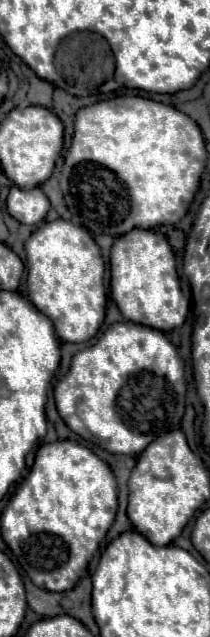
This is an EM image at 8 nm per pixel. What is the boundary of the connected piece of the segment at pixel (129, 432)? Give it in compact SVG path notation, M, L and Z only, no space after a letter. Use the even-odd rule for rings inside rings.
M130 321L112 323L92 347L74 355L70 371L54 387L54 399L58 415L76 435L110 453L138 455L150 441L180 427L186 401L184 363L164 333Z

